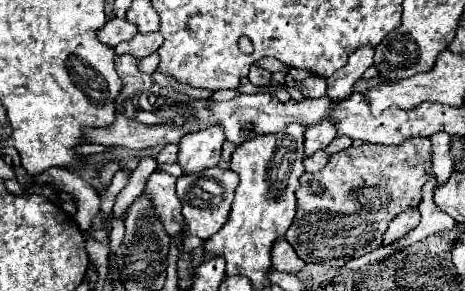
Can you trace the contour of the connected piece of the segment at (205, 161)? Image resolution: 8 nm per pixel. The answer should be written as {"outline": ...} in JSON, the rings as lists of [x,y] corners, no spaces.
{"outline":[[[208,127],[184,135],[180,139],[180,151],[178,151],[178,163],[182,165],[184,173],[192,175],[202,169],[218,165],[222,143],[224,143],[224,131],[220,127]]]}

